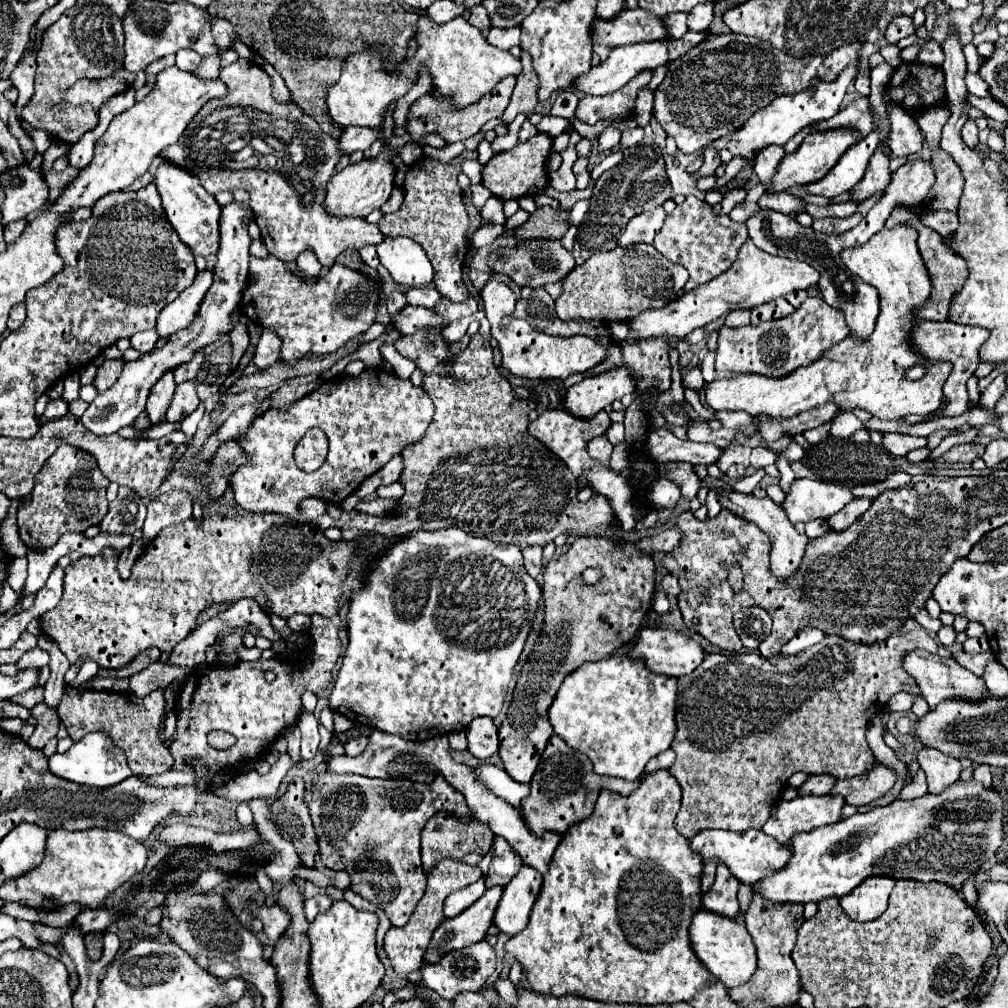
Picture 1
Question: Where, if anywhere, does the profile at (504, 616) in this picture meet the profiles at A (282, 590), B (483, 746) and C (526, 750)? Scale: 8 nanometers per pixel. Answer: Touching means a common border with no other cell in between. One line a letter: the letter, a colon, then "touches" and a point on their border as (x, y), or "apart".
A: touches (381, 552)
B: touches (476, 717)
C: touches (541, 595)

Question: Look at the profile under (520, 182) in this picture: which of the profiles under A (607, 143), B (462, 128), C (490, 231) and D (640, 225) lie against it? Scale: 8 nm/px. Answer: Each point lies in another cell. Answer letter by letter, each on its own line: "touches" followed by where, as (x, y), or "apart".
A: apart
B: apart
C: apart
D: apart

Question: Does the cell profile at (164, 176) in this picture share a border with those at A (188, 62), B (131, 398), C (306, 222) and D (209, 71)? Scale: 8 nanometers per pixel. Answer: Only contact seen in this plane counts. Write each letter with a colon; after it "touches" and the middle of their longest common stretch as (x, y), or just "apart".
A: apart
B: touches (219, 230)
C: touches (193, 173)
D: apart

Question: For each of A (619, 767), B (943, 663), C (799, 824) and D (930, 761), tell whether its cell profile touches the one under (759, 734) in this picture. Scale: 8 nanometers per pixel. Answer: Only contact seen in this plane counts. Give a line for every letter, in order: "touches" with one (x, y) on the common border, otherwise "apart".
A: touches (675, 713)
B: touches (907, 672)
C: touches (770, 813)
D: apart

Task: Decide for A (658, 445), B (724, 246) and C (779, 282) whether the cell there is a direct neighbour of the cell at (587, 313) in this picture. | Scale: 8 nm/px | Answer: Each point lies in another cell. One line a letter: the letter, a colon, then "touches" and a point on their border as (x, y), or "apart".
A: apart
B: touches (673, 263)
C: touches (652, 309)

